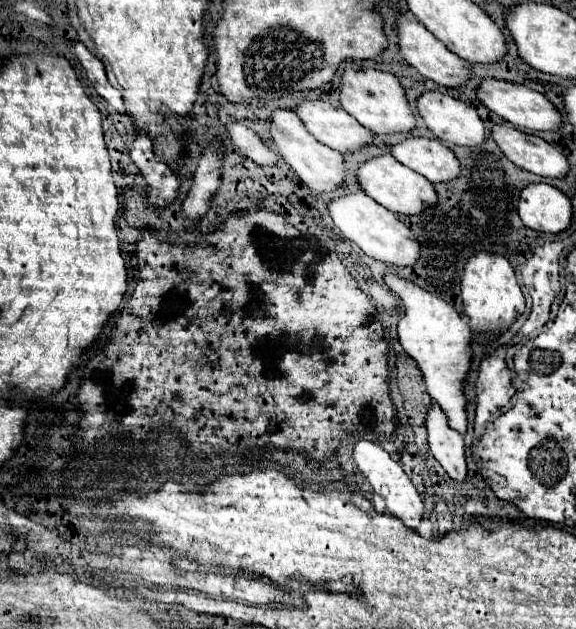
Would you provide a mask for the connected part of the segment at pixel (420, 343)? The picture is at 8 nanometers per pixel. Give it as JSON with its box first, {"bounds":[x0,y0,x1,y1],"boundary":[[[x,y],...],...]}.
{"bounds":[385,273,473,435],"boundary":[[[393,273],[385,277],[385,283],[399,295],[405,313],[399,319],[399,343],[403,349],[417,361],[417,367],[423,373],[423,381],[431,401],[435,401],[441,411],[447,415],[447,425],[457,433],[465,435],[467,431],[467,399],[465,399],[465,379],[471,369],[473,349],[471,349],[471,329],[463,323],[455,307],[433,297],[433,293],[413,285],[407,279],[399,279]]]}

